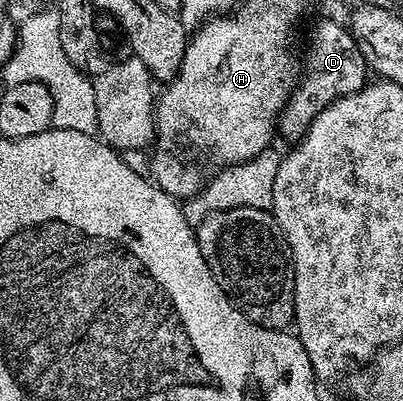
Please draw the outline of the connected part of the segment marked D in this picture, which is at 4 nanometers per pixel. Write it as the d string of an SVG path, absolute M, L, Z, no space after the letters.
M336 20L317 22L316 29L308 40L308 53L302 56L302 72L303 68L304 77L299 77L298 86L293 88L288 105L280 113L278 121L279 135L284 135L291 142L298 142L303 138L322 109L338 98L349 96L363 88L370 76L351 31L345 25L343 28Z

